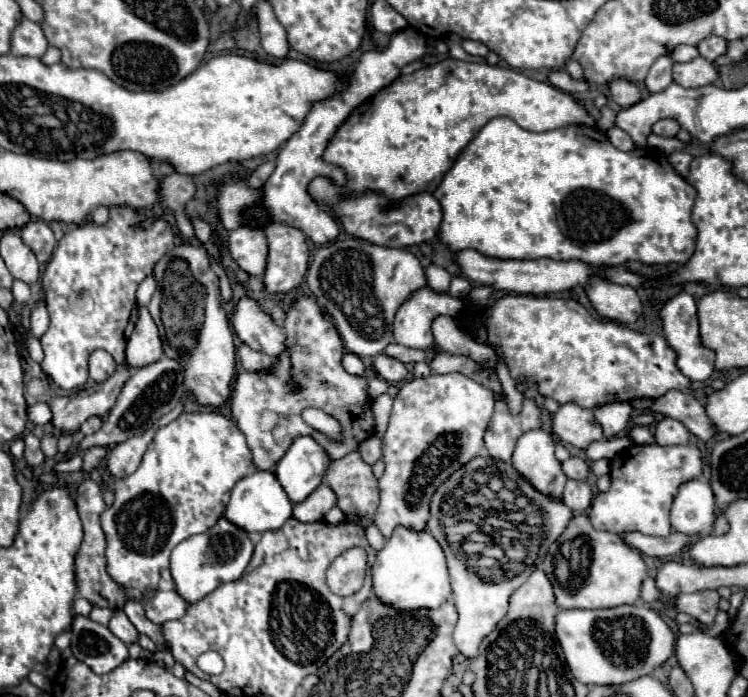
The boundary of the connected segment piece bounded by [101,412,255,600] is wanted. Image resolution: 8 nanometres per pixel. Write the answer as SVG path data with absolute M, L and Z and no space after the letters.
M219 412L181 414L171 424L159 428L139 464L139 468L123 480L115 480L115 502L101 516L107 536L107 572L119 582L131 600L141 600L147 588L155 588L159 570L169 566L171 550L193 534L209 530L225 512L231 488L245 476L253 474L251 450L233 420Z

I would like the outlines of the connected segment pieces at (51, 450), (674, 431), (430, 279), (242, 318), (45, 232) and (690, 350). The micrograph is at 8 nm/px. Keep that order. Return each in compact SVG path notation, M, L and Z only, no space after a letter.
M45 434L41 438L41 450L43 450L43 454L47 458L55 458L55 454L57 454L57 438L53 434Z
M663 418L661 422L657 422L655 426L655 440L661 446L679 446L679 444L687 444L689 442L689 430L685 430L685 426L673 418Z
M429 264L425 268L425 276L427 276L427 286L437 292L437 294L447 294L449 292L449 284L451 284L451 276L447 270L443 270L441 266Z
M241 298L233 314L233 330L251 350L279 358L285 352L285 330L251 298Z
M31 220L27 226L21 228L21 240L35 252L37 260L45 264L55 248L55 236L47 222Z
M679 292L677 296L669 298L669 300L659 308L659 318L661 318L663 336L667 338L667 344L677 352L677 366L679 366L679 370L681 370L687 378L691 378L691 380L707 380L707 378L711 376L711 372L713 372L715 352L701 344L699 324L697 324L697 322L691 322L691 324L687 326L687 324L681 320L681 314L697 314L695 300L693 300L693 296L689 296L687 292Z

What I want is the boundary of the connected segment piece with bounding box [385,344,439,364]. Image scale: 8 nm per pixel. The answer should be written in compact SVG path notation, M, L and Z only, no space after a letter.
M389 344L385 348L385 354L391 356L391 358L401 360L403 364L409 364L409 362L429 362L429 358L433 358L433 354L437 350L439 350L437 346L433 350L409 350L409 348L401 346L401 344Z

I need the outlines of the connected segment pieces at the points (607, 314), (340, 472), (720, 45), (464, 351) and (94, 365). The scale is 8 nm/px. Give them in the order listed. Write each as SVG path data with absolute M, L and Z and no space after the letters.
M597 278L597 282L587 286L587 296L597 314L607 320L631 324L637 322L637 318L643 314L641 298L629 286L611 284L603 278Z
M349 452L345 458L333 460L325 480L337 494L337 506L345 514L361 516L361 526L373 522L371 518L379 502L379 488L371 466L361 460L359 452Z
M711 34L711 36L707 36L703 42L699 42L697 50L699 50L699 54L701 54L705 60L713 62L717 56L725 54L725 50L727 50L727 40Z
M435 316L433 320L433 338L435 344L455 356L467 356L473 362L487 366L487 368L495 368L497 364L497 356L493 352L491 346L479 344L477 340L471 340L469 334L465 334L465 330L461 330L461 326L457 328L455 318L451 316Z
M95 350L89 356L89 378L95 382L103 382L105 378L109 378L113 372L117 370L117 364L113 360L113 356L105 350Z

